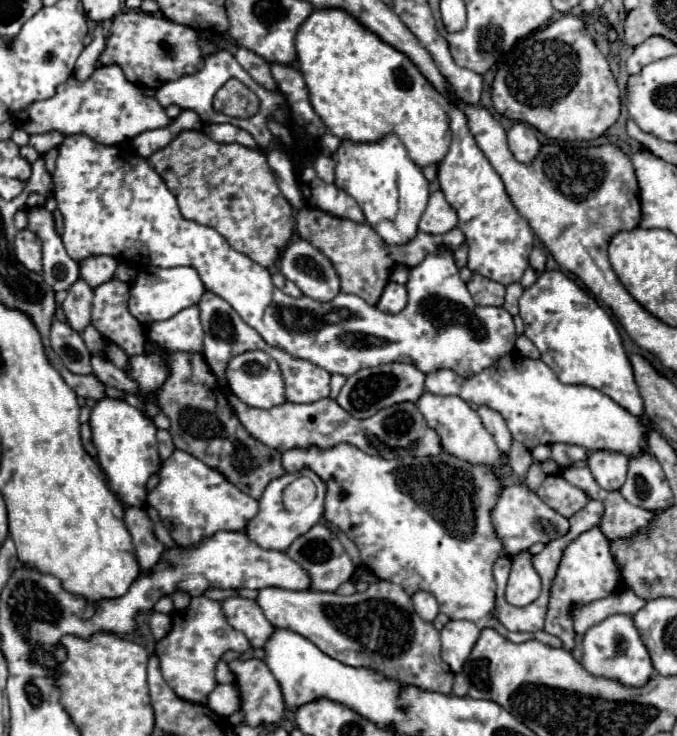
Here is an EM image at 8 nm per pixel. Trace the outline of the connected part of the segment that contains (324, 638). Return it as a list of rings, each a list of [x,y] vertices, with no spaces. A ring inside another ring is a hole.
[[[378,581],[378,583],[372,583],[368,591],[354,593],[348,597],[342,597],[338,593],[324,593],[324,591],[288,591],[278,587],[264,587],[258,591],[256,603],[260,605],[266,619],[274,627],[290,629],[308,637],[326,655],[346,665],[374,667],[378,671],[384,671],[384,675],[398,679],[404,685],[416,685],[426,691],[452,693],[454,673],[440,657],[440,633],[434,629],[432,623],[424,623],[418,617],[418,613],[412,607],[410,595],[400,585]]]

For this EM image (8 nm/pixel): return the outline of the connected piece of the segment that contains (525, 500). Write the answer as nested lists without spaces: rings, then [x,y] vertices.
[[[514,483],[514,485],[506,485],[500,493],[500,499],[492,511],[492,523],[494,529],[498,533],[498,537],[504,543],[504,553],[512,555],[518,551],[528,549],[532,543],[550,543],[554,539],[560,539],[562,535],[568,533],[570,527],[570,519],[560,515],[558,511],[554,511],[552,507],[548,507],[534,491],[530,491],[526,485]]]

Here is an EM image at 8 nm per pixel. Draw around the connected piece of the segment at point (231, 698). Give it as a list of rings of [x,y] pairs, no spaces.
[[[216,685],[208,697],[208,707],[222,717],[230,717],[232,713],[236,713],[240,709],[240,695],[236,691],[236,685]]]

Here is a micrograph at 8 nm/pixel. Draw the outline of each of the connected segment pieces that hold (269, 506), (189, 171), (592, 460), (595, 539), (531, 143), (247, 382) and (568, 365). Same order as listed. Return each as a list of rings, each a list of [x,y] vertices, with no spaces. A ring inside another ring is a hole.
[[[302,469],[300,473],[284,473],[280,479],[274,479],[272,483],[268,483],[268,487],[266,487],[262,499],[260,499],[260,511],[258,511],[258,515],[248,523],[246,535],[248,535],[254,543],[258,543],[262,549],[286,551],[286,549],[292,545],[292,541],[296,541],[300,535],[308,533],[316,523],[320,523],[320,519],[322,519],[322,515],[324,515],[324,497],[326,497],[326,485],[324,485],[324,481],[322,481],[314,471]],[[300,475],[306,475],[306,477],[310,477],[310,479],[316,483],[316,487],[318,487],[318,497],[316,497],[316,501],[314,501],[304,513],[298,515],[298,513],[288,513],[288,511],[284,509],[284,505],[282,505],[282,491],[284,491],[284,487],[286,487],[288,483],[292,483],[292,481],[294,481],[296,477],[300,477]]]
[[[182,131],[170,145],[150,155],[148,163],[166,181],[186,219],[214,227],[236,251],[262,267],[276,263],[292,237],[294,209],[280,193],[260,149],[222,145],[202,131]]]
[[[592,451],[588,457],[588,467],[598,485],[612,491],[620,489],[626,479],[628,457],[614,451]]]
[[[590,529],[582,533],[576,541],[572,541],[562,557],[558,575],[552,585],[552,597],[548,605],[546,625],[544,631],[556,635],[564,645],[564,649],[572,649],[576,645],[576,633],[572,629],[572,621],[568,617],[568,611],[574,603],[590,603],[594,599],[602,599],[612,595],[618,589],[618,569],[610,553],[610,541],[600,529]]]
[[[516,123],[508,131],[508,145],[520,163],[532,163],[538,157],[540,147],[542,147],[534,129],[524,125],[524,123]]]
[[[246,351],[236,357],[232,357],[226,365],[226,381],[230,391],[250,407],[270,409],[274,405],[284,403],[284,381],[282,375],[274,363],[274,359],[264,351]]]
[[[542,271],[536,283],[524,289],[520,297],[520,317],[526,325],[524,335],[538,347],[538,351],[542,353],[542,361],[548,363],[548,367],[552,367],[552,371],[558,375],[562,383],[586,385],[586,387],[598,389],[600,393],[608,395],[612,401],[616,401],[620,407],[624,407],[632,415],[640,417],[644,413],[644,405],[634,381],[632,365],[622,347],[622,339],[616,325],[612,323],[610,315],[562,271]]]

